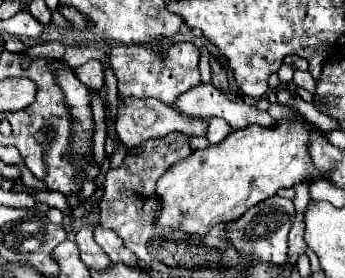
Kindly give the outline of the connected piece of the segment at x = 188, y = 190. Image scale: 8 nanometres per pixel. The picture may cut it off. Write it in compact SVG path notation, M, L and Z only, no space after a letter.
M279 120L275 128L263 128L263 126L251 124L247 128L233 130L223 142L215 146L207 146L203 150L195 150L187 158L175 162L171 170L167 170L155 186L155 194L161 202L155 218L155 226L161 226L161 228L169 226L173 230L205 236L213 226L221 222L237 220L255 204L275 196L277 190L291 188L299 182L313 182L315 178L319 178L319 170L313 166L311 156L307 152L309 128L313 126L309 126L303 120Z

